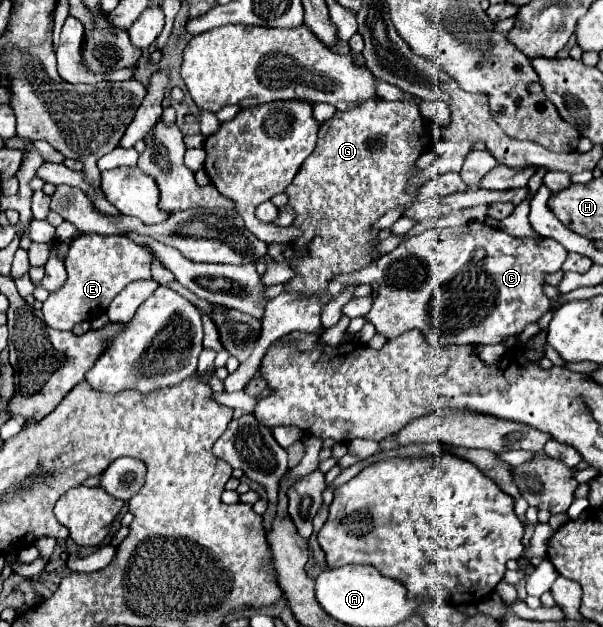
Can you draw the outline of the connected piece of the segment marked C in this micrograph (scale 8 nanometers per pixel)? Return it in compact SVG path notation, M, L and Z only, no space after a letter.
M470 224L470 232L454 232L452 228L432 228L418 236L412 236L398 244L390 254L380 256L380 260L348 274L338 274L330 284L324 296L306 296L298 292L288 292L272 298L268 302L268 312L262 320L262 334L260 344L256 344L252 356L240 364L238 372L228 376L224 382L226 392L236 392L246 386L246 382L252 378L252 372L256 372L260 360L264 358L268 346L278 340L282 334L288 334L292 330L320 330L320 312L322 306L340 296L348 286L358 284L372 284L372 308L364 316L370 324L374 324L376 332L382 334L386 340L392 340L408 330L420 330L424 338L438 348L448 348L452 344L502 344L510 336L518 336L528 324L538 322L548 310L550 300L544 294L544 276L550 272L558 272L562 262L566 260L568 250L556 242L554 238L514 238L506 234L500 228L494 228L490 224Z

